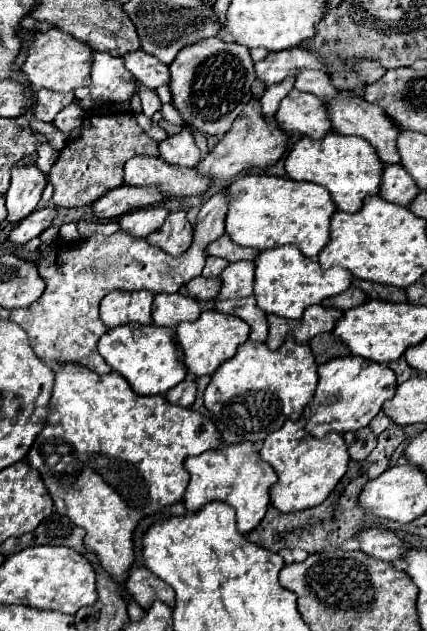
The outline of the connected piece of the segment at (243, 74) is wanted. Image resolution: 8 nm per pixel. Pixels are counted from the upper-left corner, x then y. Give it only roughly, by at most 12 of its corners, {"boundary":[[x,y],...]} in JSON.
{"boundary":[[244,46],[182,48],[172,104],[192,130],[222,136],[252,100]]}

